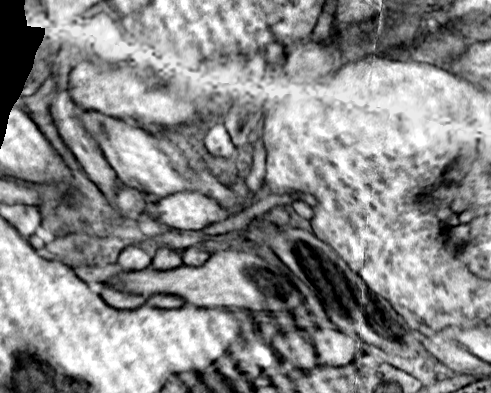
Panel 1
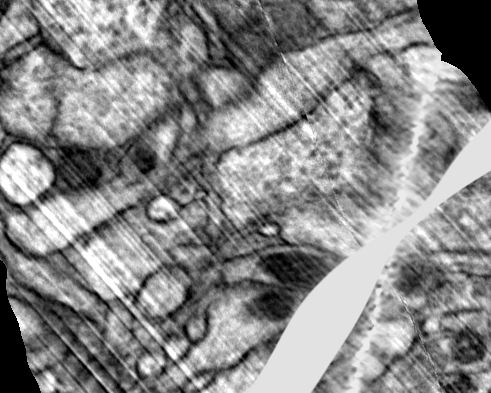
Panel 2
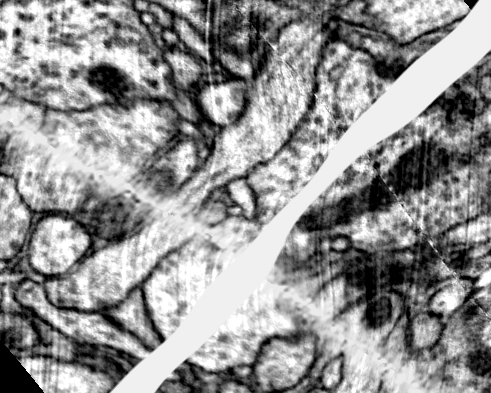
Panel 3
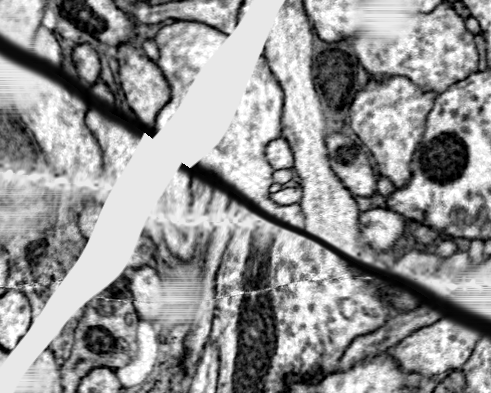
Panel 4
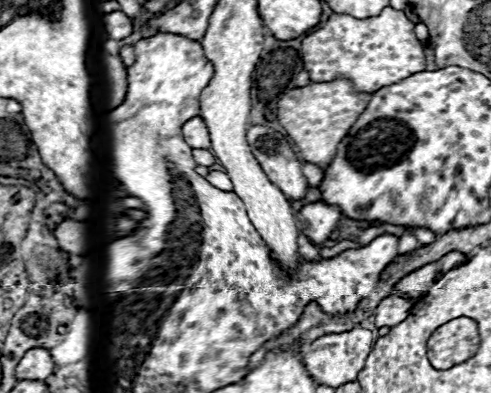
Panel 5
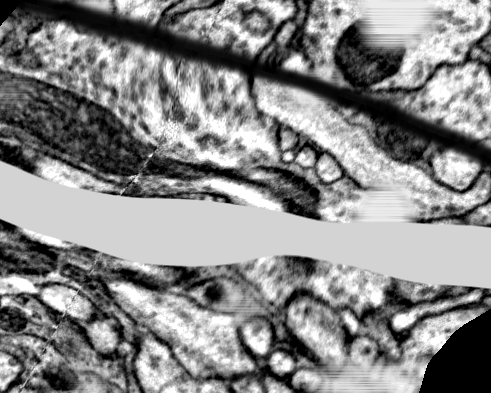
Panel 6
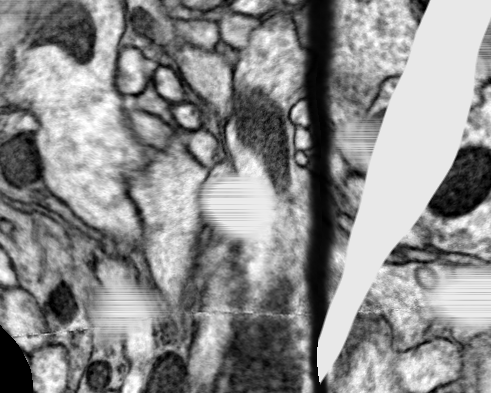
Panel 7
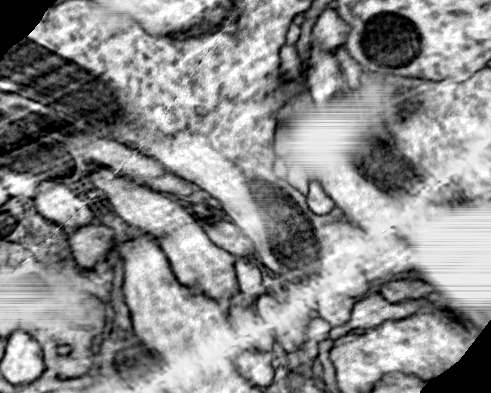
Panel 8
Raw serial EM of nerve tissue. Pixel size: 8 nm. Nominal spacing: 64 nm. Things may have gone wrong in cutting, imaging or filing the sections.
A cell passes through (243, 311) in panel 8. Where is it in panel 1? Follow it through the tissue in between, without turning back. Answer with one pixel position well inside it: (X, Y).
(162, 301)

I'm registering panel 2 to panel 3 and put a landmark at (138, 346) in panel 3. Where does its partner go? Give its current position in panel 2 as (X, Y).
(66, 291)

